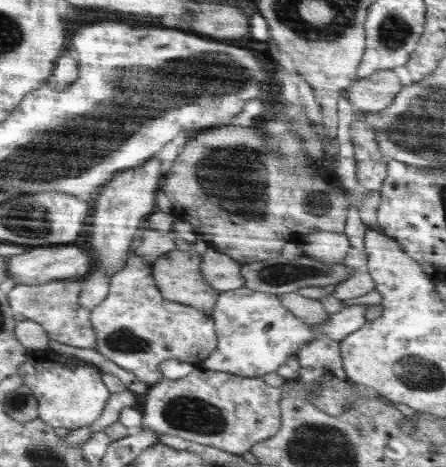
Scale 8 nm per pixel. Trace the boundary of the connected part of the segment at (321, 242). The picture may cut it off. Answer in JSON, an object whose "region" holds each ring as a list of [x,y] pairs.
{"region":[[[316,231],[302,242],[302,248],[307,257],[329,263],[342,263],[350,248],[350,243],[344,233]]]}

